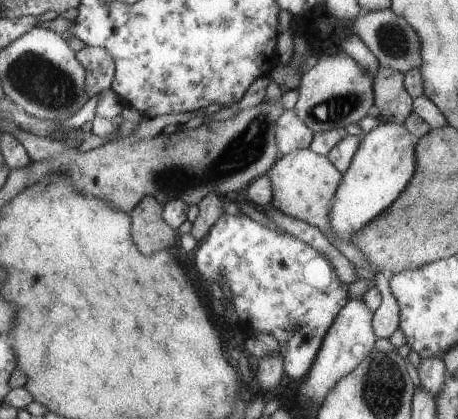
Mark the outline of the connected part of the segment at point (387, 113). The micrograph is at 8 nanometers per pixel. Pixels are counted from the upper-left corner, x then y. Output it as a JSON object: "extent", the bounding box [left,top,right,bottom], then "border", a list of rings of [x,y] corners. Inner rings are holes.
{"extent":[373,68,412,124],"border":[[[378,68],[373,77],[373,94],[374,104],[379,108],[379,115],[383,120],[388,122],[397,122],[397,124],[404,124],[407,117],[412,112],[412,98],[409,96],[404,86],[405,73],[396,71],[390,68]]]}

